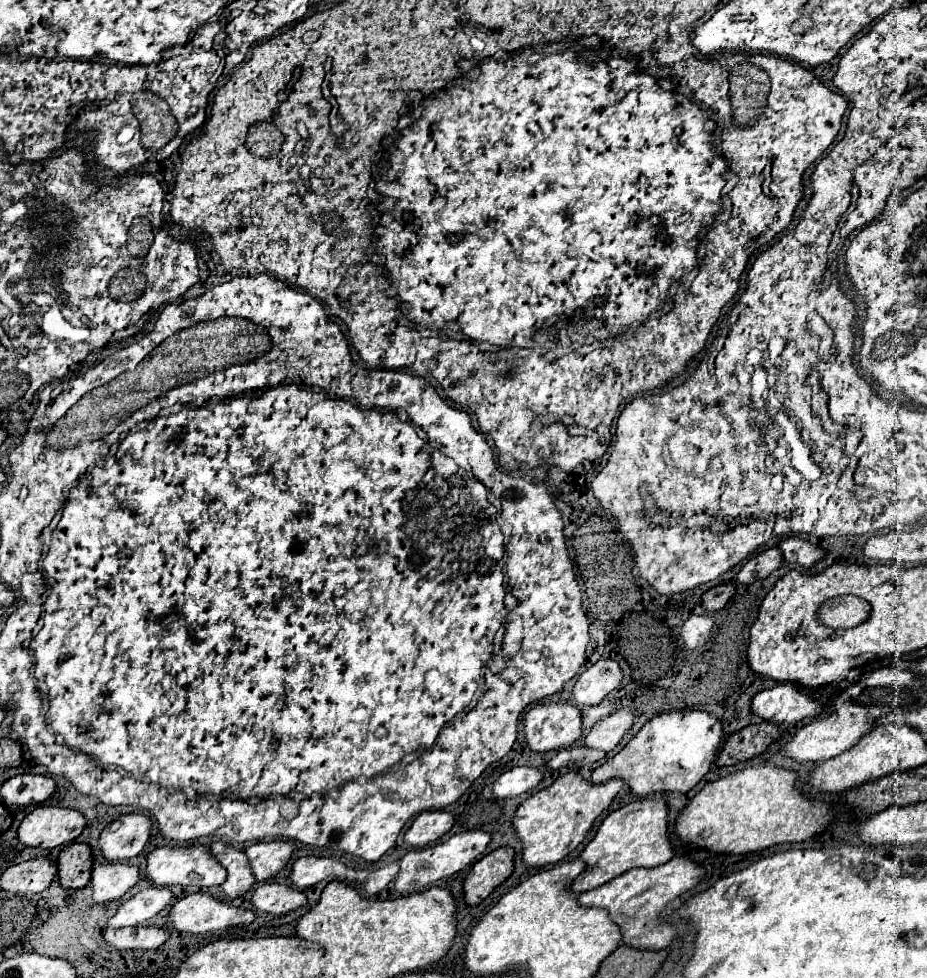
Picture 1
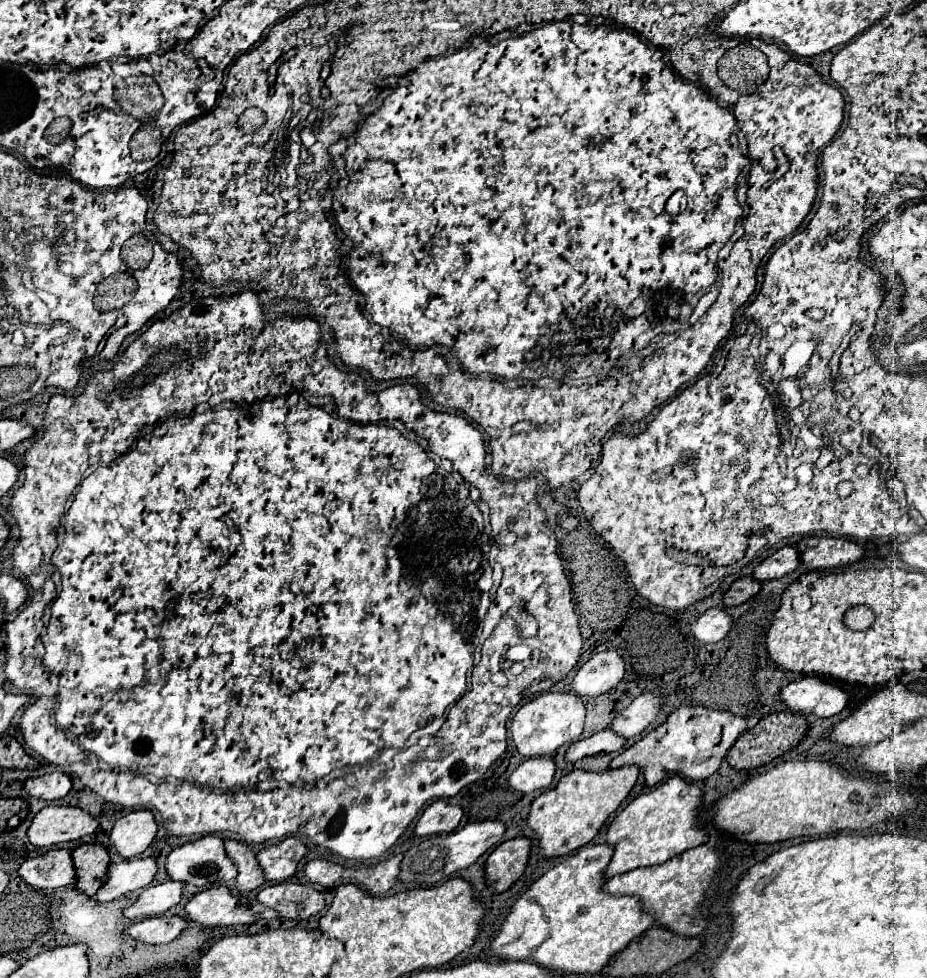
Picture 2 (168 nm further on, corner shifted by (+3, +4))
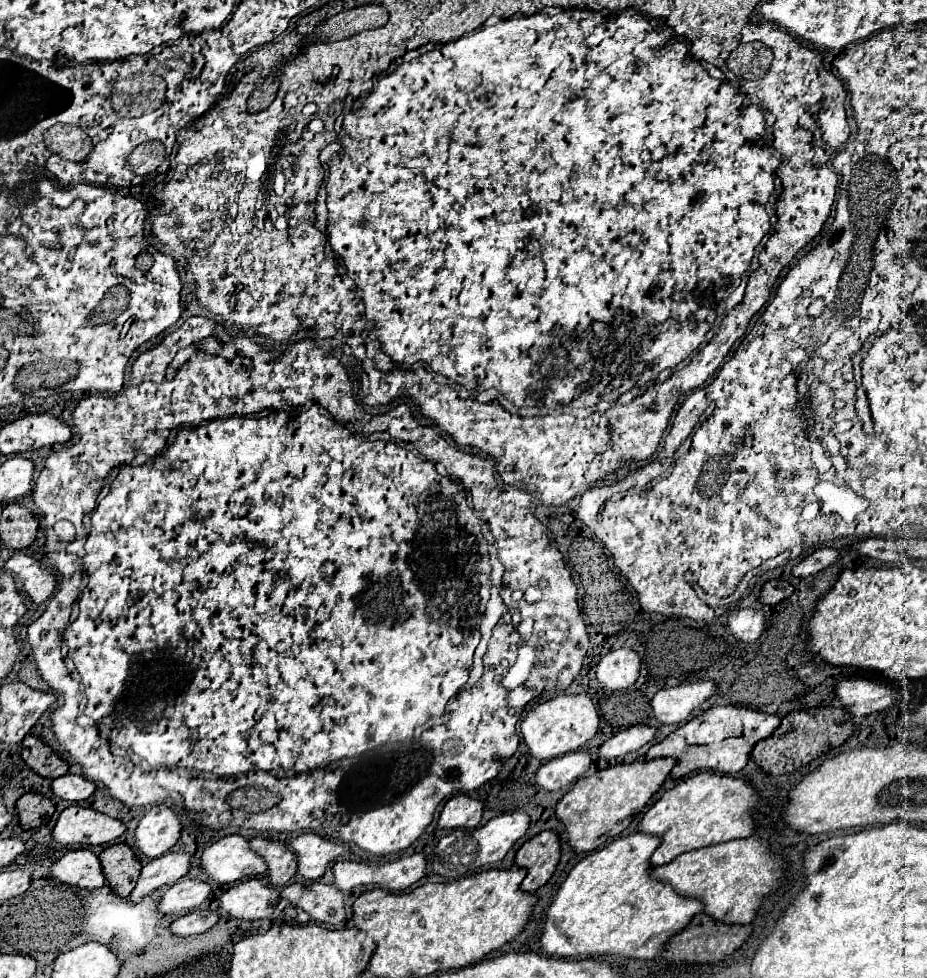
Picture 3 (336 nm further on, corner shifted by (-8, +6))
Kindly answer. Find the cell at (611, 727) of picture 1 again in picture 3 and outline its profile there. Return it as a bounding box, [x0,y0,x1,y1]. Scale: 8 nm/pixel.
[652,680,716,724]

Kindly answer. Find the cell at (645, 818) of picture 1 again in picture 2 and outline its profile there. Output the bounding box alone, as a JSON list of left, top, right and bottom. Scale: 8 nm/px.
[607,776,709,878]

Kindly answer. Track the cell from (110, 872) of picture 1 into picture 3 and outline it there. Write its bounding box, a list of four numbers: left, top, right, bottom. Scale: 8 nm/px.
[128,852,190,902]

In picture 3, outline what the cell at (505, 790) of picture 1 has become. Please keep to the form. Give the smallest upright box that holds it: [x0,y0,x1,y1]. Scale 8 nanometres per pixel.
[536,750,590,790]

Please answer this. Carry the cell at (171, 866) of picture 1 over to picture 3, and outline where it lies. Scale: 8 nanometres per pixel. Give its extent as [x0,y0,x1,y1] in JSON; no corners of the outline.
[200,834,266,884]

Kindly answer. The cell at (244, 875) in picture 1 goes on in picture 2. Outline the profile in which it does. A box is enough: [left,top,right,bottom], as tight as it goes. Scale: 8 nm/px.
[225,840,267,892]

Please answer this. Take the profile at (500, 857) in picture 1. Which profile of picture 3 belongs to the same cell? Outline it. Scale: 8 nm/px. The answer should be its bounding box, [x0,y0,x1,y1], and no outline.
[514,830,560,892]

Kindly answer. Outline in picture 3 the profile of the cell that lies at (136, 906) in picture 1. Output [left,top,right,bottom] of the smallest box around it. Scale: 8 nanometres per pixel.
[158,878,212,914]

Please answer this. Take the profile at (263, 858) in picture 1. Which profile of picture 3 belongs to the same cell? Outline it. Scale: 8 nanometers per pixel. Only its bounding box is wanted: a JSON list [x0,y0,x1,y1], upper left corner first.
[288,834,348,880]

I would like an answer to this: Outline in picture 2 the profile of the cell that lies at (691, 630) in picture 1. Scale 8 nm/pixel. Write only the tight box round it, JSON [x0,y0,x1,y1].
[693,608,733,644]

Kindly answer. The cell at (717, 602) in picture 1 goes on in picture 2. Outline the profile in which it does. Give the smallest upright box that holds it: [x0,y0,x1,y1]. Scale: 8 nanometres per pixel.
[725,578,761,606]

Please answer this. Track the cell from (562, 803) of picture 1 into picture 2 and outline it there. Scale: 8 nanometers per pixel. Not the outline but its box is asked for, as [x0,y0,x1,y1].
[527,766,641,858]

